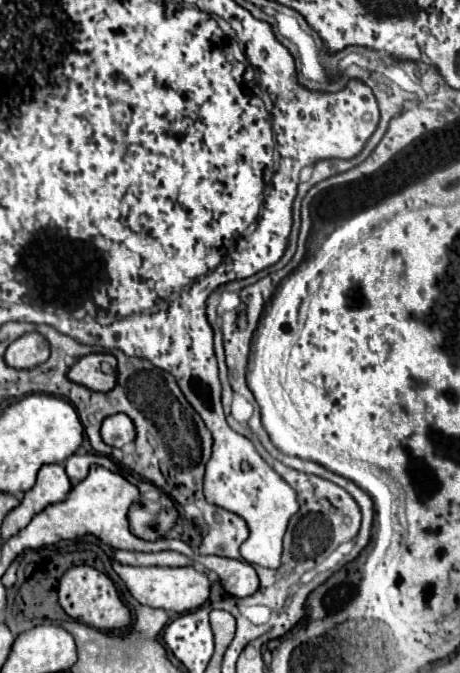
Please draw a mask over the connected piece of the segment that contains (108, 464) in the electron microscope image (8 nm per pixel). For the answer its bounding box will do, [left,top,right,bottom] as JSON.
[65,454,119,482]

